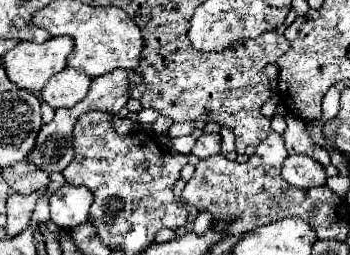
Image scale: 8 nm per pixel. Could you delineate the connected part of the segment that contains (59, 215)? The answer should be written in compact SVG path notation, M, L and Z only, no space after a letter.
M62 186L50 196L50 220L62 230L70 230L88 220L92 192L84 188Z

